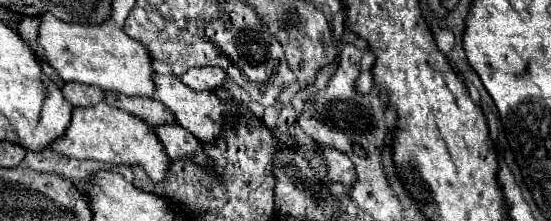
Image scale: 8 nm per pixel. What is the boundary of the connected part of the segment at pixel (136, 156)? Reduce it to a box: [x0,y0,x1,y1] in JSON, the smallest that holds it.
[49,103,169,183]

